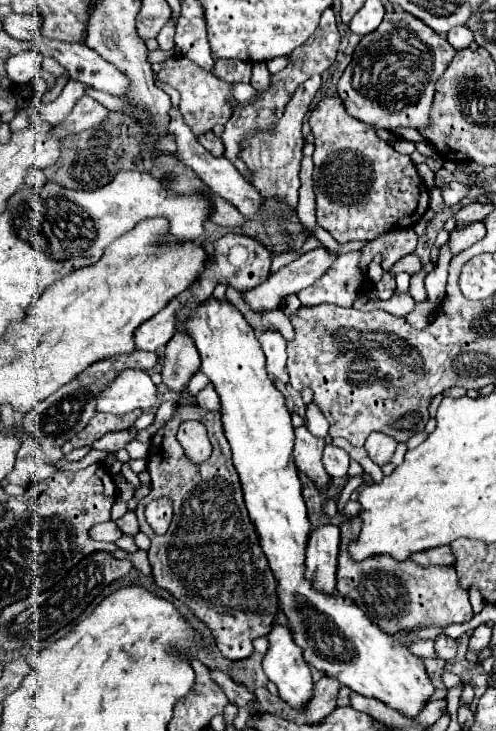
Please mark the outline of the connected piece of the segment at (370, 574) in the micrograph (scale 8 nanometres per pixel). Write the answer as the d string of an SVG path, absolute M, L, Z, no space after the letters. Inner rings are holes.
M346 517L340 531L336 589L340 595L350 597L386 633L396 633L400 629L446 627L450 623L466 623L474 617L468 595L458 587L456 571L452 567L420 567L410 559L394 561L388 555L352 561L352 557L348 557L348 545L356 541L360 517Z

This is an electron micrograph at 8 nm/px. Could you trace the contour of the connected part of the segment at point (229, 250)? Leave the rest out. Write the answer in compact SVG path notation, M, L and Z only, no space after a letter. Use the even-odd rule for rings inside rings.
M228 233L224 237L220 237L216 243L214 243L214 255L212 255L212 261L216 263L216 267L206 267L202 271L202 275L198 277L198 283L200 287L192 291L190 299L188 299L188 305L190 307L196 307L198 303L202 303L204 299L208 299L216 287L216 283L228 283L232 285L234 289L238 291L248 291L248 289L254 289L256 285L264 283L270 275L270 259L272 259L272 251L260 243L258 239L254 237L248 237L248 235L238 235L238 233Z

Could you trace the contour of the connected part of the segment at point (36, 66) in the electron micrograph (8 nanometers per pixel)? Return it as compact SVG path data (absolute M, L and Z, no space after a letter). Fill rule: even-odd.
M30 49L24 53L12 55L12 57L8 57L4 67L6 67L6 75L10 81L14 81L18 85L28 85L40 73L42 53L38 49Z

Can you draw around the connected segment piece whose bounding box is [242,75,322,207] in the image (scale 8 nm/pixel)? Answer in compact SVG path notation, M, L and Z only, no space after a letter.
M312 75L308 81L304 81L296 89L296 93L292 95L292 101L286 105L286 111L274 131L254 133L252 137L248 137L250 155L242 157L242 161L252 171L252 185L262 193L264 199L270 199L276 195L276 197L288 201L292 207L296 207L296 203L298 203L298 187L300 187L298 173L300 173L300 161L302 161L302 147L304 147L302 121L304 121L304 115L308 113L310 103L312 103L316 91L320 89L320 85L322 85L322 77Z

